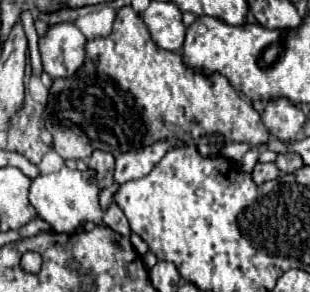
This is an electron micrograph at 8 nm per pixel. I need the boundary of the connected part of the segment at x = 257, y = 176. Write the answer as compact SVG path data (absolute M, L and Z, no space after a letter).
M257 162L255 168L253 168L253 172L251 172L251 176L253 176L255 184L263 184L263 182L269 182L269 180L277 178L279 170L275 168L275 164L259 164Z

